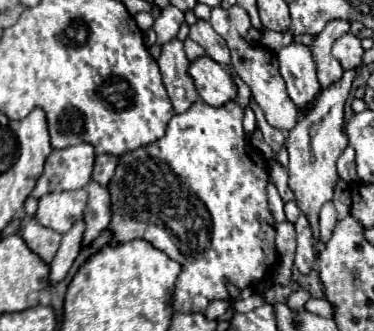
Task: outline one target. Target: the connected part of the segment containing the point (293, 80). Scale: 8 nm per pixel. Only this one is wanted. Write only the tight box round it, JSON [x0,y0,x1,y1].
[278,43,322,113]

